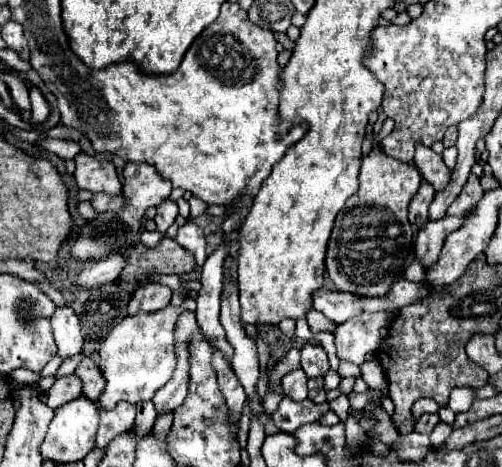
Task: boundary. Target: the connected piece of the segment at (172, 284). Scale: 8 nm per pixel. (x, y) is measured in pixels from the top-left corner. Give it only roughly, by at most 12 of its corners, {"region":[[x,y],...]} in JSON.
{"region":[[150,275],[152,283],[168,285],[172,291],[188,291],[180,285],[178,275]]}

